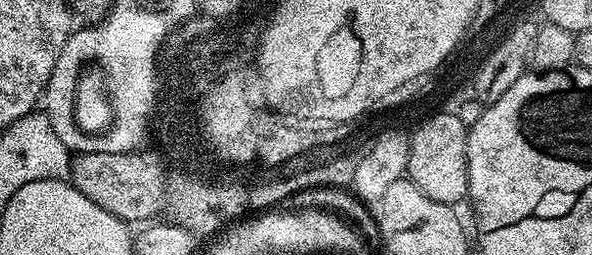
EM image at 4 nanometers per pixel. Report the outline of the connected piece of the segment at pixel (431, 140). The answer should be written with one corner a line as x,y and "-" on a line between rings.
444,112
439,119
431,120
415,138
412,158
407,163
407,176
433,202
458,205
458,200
468,195
467,183
467,133
468,125
463,125
462,115

